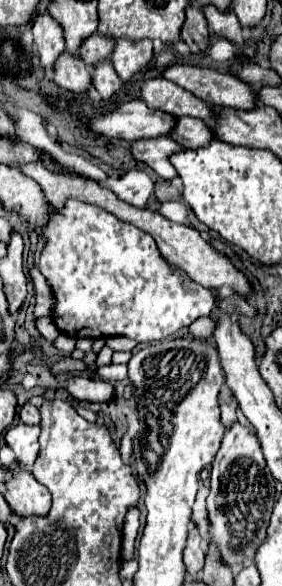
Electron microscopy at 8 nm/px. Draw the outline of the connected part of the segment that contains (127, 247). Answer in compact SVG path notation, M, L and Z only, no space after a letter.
M67 201L61 209L53 207L43 235L45 245L39 271L55 293L53 321L69 337L99 339L125 335L139 343L149 343L189 327L213 311L245 315L249 319L259 315L257 307L241 295L221 297L213 289L187 281L185 273L163 261L155 241L145 231L115 219L97 205Z

